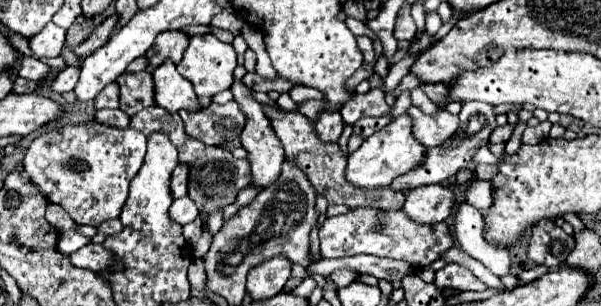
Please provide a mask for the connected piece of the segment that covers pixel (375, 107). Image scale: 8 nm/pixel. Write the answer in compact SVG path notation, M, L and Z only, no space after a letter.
M371 88L367 94L357 94L357 98L341 108L341 116L345 124L355 124L367 116L385 116L389 106L385 102L385 92L381 88Z

